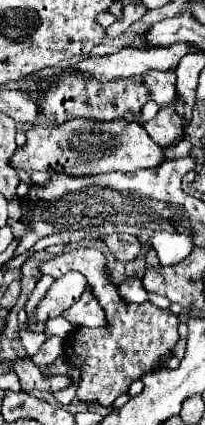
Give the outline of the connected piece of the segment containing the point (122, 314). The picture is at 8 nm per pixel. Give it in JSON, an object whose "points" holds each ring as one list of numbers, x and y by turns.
{"points":[[76,248,76,250,68,250,60,256,54,256,50,262,48,262,48,274,54,276,54,278,60,278,64,276,66,272,80,272,86,276,88,280,88,286,92,290,96,290,96,296,106,312,106,322,108,322,108,328,80,328,80,340,78,344,72,342,72,338,76,336,74,332,68,336,68,342,64,342,64,358,80,370,80,382,78,382,78,390,76,390,76,396,80,402,98,402,102,406,112,406,112,402,120,396,120,394,126,394,130,384,134,380,138,380,140,376,148,374,148,372,154,372,158,366,160,366,160,360,170,354,178,340,180,340,180,334,178,334,178,324,180,324,180,318,174,316,172,312,168,310,162,310,154,304,128,304,124,302,120,296,118,296,118,286,110,280,110,274,108,274,108,268,106,268,106,256,102,250,98,248]]}

